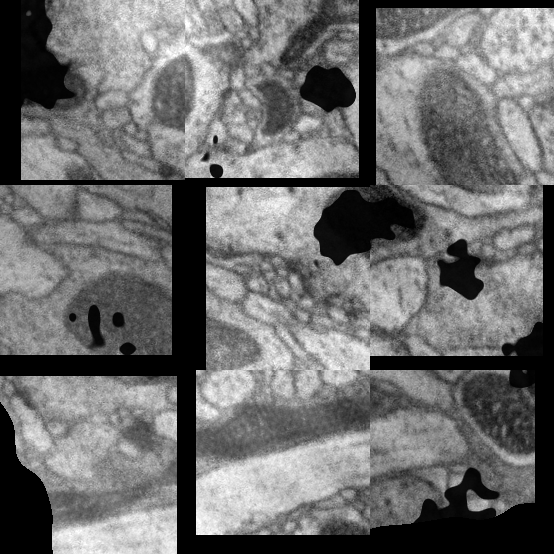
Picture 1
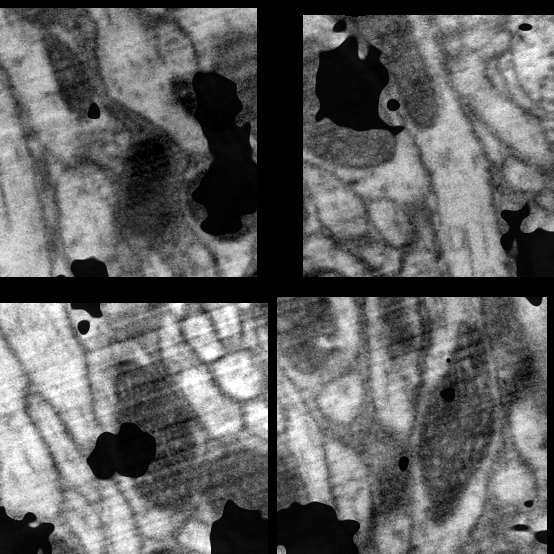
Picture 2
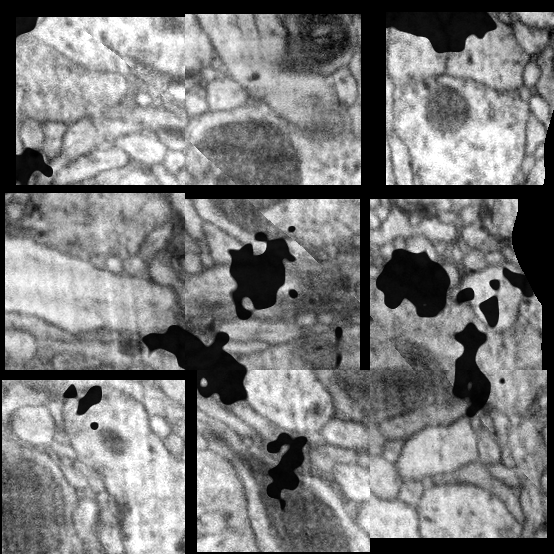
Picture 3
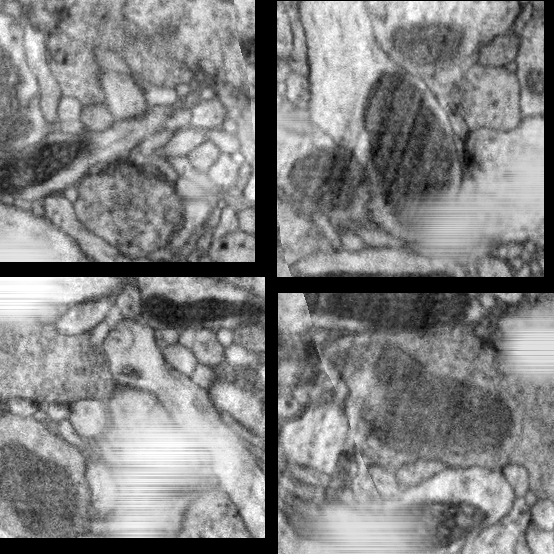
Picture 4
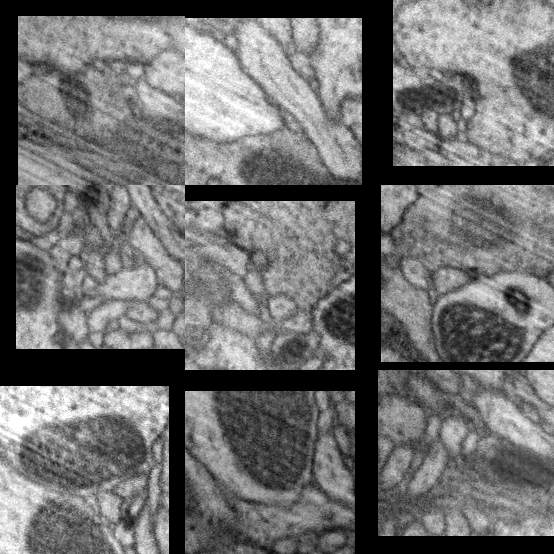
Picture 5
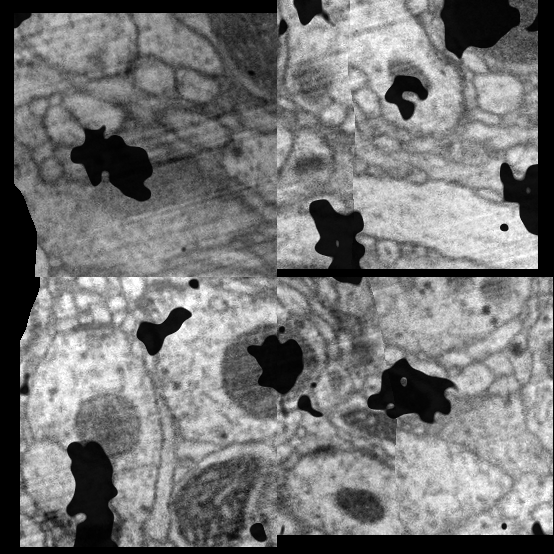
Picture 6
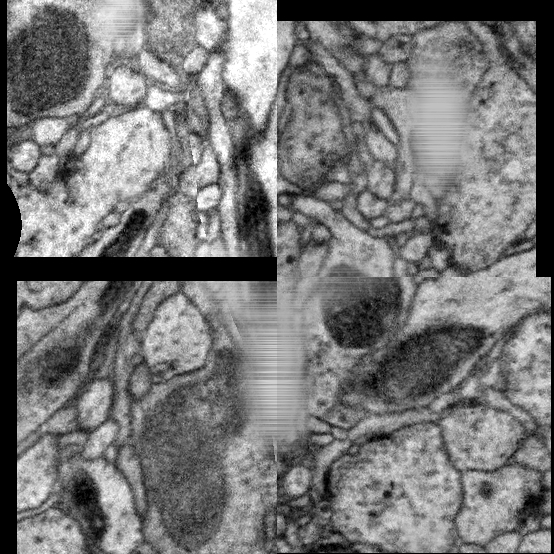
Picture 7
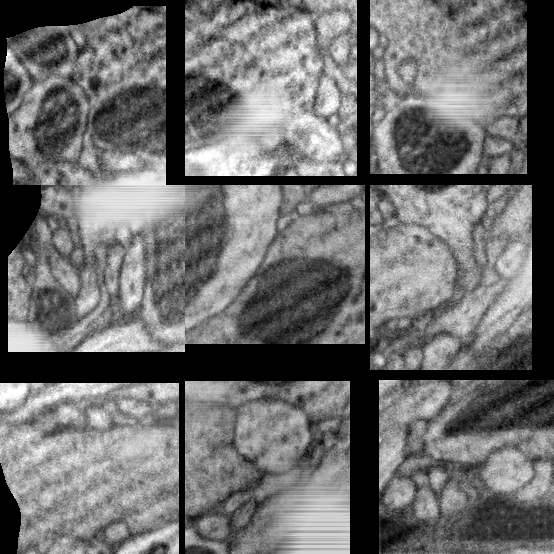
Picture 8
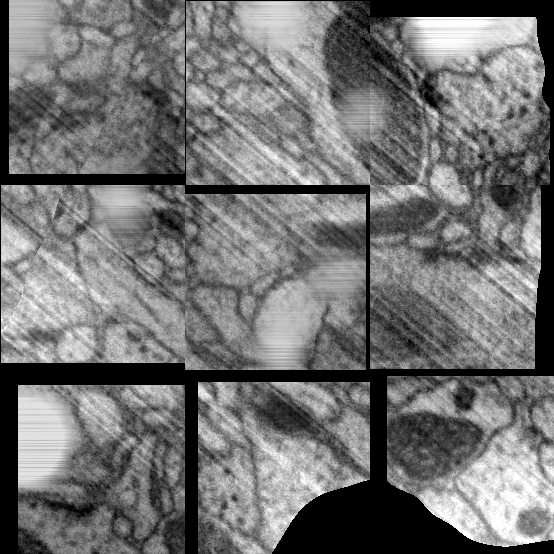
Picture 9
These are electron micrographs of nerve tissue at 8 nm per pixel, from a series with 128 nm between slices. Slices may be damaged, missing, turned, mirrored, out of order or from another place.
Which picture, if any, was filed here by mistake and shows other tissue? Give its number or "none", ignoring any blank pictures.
2

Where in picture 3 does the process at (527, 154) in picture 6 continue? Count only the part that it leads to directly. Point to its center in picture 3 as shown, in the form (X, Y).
(17, 346)

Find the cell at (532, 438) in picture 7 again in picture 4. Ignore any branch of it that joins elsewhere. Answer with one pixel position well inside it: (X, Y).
(500, 53)

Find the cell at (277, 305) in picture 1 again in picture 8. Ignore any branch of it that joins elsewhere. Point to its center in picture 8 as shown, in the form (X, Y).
(424, 403)

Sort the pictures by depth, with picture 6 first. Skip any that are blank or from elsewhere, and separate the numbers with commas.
6, 3, 7, 4, 9, 5, 8, 1

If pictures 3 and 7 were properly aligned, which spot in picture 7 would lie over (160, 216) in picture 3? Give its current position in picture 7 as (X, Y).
(310, 195)

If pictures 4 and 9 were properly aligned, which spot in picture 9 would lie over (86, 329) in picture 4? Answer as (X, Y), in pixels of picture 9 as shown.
(54, 256)

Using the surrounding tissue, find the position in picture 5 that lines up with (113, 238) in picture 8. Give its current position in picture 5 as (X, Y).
(348, 410)

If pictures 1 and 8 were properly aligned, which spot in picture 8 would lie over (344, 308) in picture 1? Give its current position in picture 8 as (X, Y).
(340, 407)

